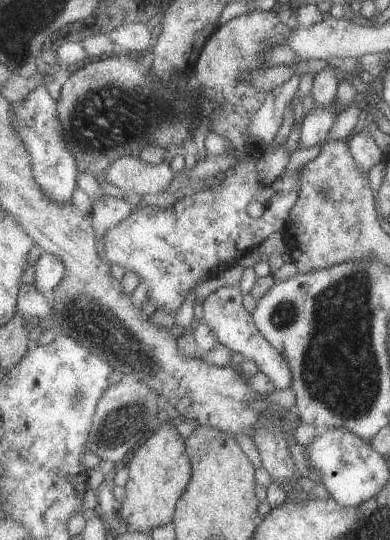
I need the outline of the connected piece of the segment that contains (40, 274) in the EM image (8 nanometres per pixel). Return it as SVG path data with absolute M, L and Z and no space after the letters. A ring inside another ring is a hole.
M47 250L36 263L36 285L40 291L52 296L54 291L69 277L69 270L64 260Z

